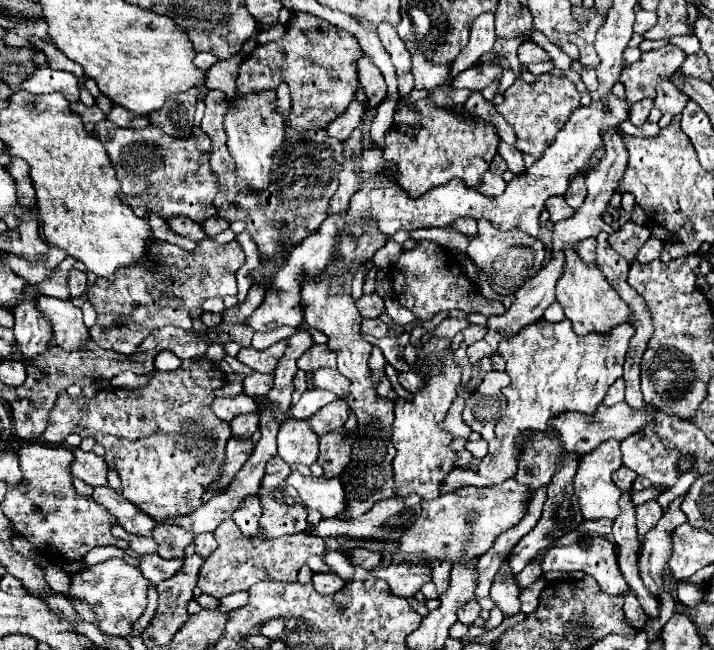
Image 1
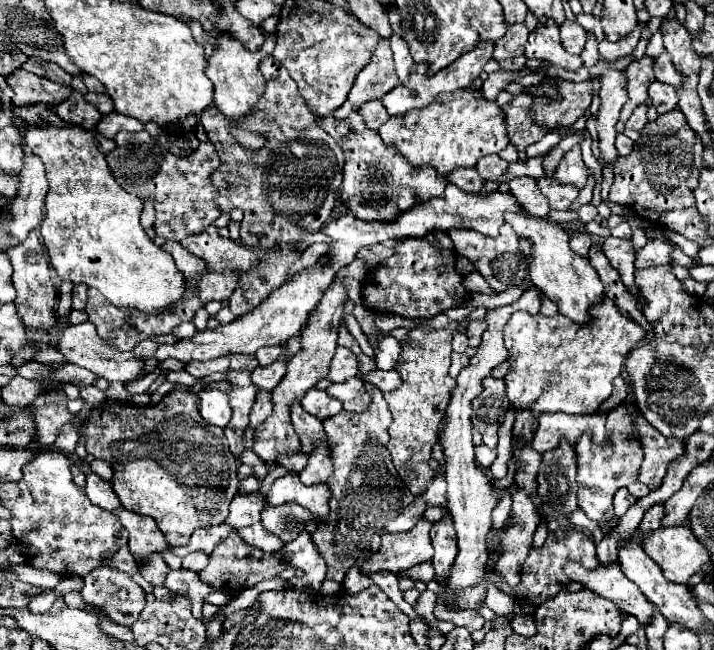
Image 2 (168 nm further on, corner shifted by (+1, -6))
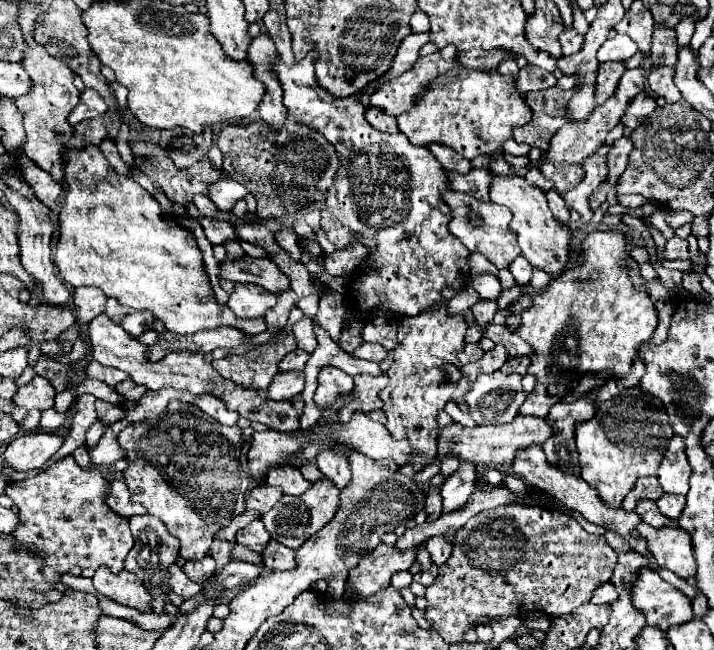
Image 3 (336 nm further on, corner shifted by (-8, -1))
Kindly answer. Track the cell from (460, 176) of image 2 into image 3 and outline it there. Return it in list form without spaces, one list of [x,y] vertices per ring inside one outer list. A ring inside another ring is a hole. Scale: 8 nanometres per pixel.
[[[429,145],[429,149],[437,157],[437,161],[443,165],[443,169],[447,171],[457,171],[461,175],[467,175],[473,169],[471,161],[459,157],[459,153],[455,153],[453,149],[447,149],[445,145]]]

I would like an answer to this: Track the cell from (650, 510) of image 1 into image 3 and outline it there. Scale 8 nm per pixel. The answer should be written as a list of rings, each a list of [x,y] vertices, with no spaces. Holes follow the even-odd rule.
[[[665,493],[665,495],[659,497],[655,503],[657,503],[659,511],[661,511],[665,517],[669,517],[669,519],[677,519],[679,513],[683,511],[683,495],[669,495],[669,493]]]

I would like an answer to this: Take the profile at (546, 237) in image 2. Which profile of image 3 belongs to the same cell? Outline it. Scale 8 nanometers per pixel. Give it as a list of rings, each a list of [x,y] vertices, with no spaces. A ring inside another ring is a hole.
[[[495,151],[495,161],[489,167],[495,173],[495,183],[491,183],[491,201],[497,205],[505,205],[513,211],[511,219],[511,229],[517,231],[517,243],[527,257],[527,261],[549,273],[551,279],[559,279],[567,269],[579,263],[579,255],[573,259],[573,249],[571,249],[571,229],[561,225],[549,205],[547,199],[543,197],[543,191],[529,185],[523,177],[511,177],[509,175],[509,163],[503,161],[503,151]]]

